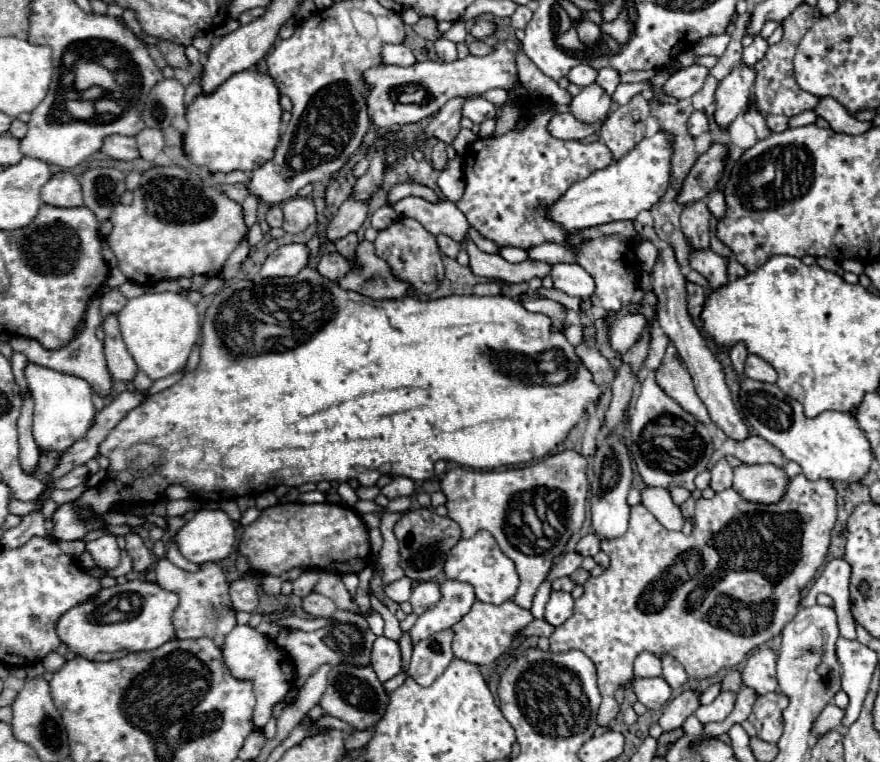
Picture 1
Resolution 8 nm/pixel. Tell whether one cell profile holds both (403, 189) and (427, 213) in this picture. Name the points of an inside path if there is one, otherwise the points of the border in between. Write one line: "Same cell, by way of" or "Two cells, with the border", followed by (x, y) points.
Two cells, with the border (394, 207), (399, 200), (407, 198), (407, 196), (423, 197), (433, 204), (439, 203), (441, 198)

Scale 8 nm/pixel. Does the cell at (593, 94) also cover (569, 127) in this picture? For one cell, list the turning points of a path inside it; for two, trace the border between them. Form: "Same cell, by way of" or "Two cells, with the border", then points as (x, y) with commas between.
Two cells, with the border (570, 111), (571, 114), (573, 114), (573, 116), (575, 116), (577, 120), (586, 123), (604, 121)

